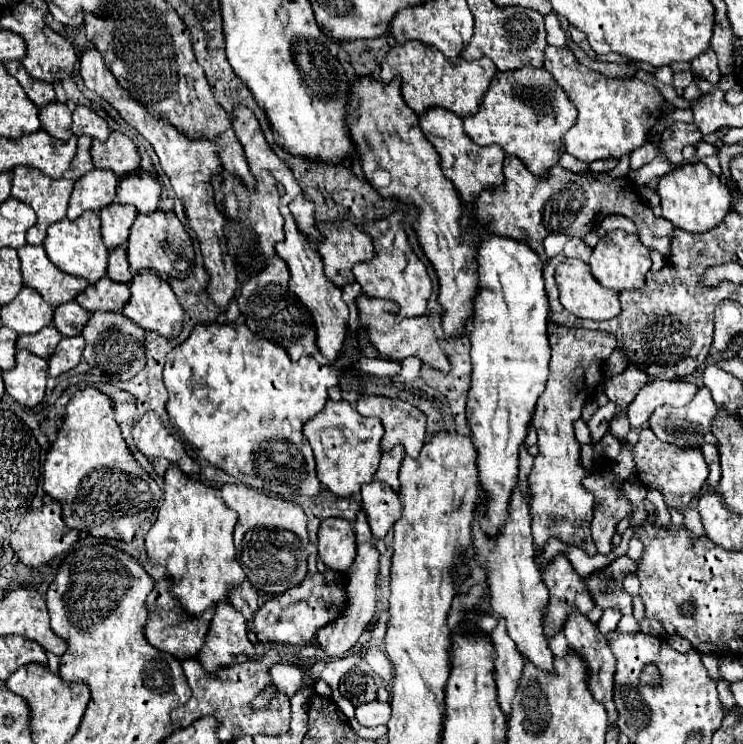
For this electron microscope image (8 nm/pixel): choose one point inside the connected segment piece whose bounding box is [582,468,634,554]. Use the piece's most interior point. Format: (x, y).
(610, 507)

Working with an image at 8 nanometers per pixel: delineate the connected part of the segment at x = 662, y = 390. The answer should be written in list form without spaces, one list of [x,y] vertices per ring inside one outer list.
[[[652,380],[648,382],[634,398],[634,402],[628,406],[628,420],[632,428],[642,428],[648,424],[652,412],[662,406],[686,406],[698,392],[698,386],[686,380],[674,380],[674,382],[662,382]]]

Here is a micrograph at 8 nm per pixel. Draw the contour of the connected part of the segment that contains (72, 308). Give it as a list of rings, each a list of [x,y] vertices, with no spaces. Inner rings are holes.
[[[66,302],[54,310],[54,326],[62,336],[78,336],[88,322],[88,312],[76,302]]]

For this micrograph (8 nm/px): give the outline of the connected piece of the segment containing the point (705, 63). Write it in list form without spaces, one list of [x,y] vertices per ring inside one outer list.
[[[708,50],[706,54],[700,54],[692,64],[690,64],[692,72],[702,76],[704,80],[716,84],[720,80],[720,70],[718,70],[718,64],[716,64],[716,58],[714,58],[714,50]]]

